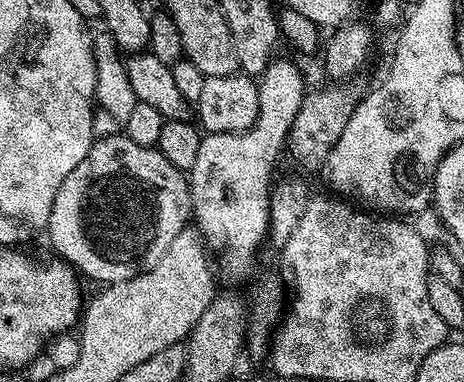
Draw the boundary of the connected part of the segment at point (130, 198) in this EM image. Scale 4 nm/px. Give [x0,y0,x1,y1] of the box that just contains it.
[46,133,192,285]

